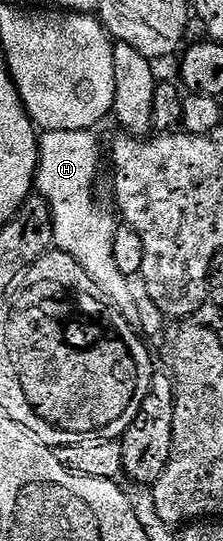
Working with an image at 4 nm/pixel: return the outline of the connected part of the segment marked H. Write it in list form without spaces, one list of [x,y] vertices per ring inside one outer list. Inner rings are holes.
[[[84,129],[83,131],[45,131],[39,137],[39,152],[37,155],[37,180],[35,189],[40,196],[51,207],[53,212],[53,243],[60,252],[71,255],[71,259],[75,259],[75,263],[79,263],[79,267],[83,267],[83,271],[87,271],[87,275],[99,287],[99,291],[103,291],[103,295],[107,295],[107,299],[111,299],[111,303],[115,307],[119,307],[119,311],[125,318],[129,320],[130,325],[140,326],[141,309],[137,306],[137,297],[133,294],[130,278],[123,275],[123,271],[119,271],[119,267],[115,263],[115,235],[119,224],[118,218],[113,217],[97,202],[97,193],[93,188],[97,185],[97,172],[101,169],[101,145],[97,142],[96,132]]]

